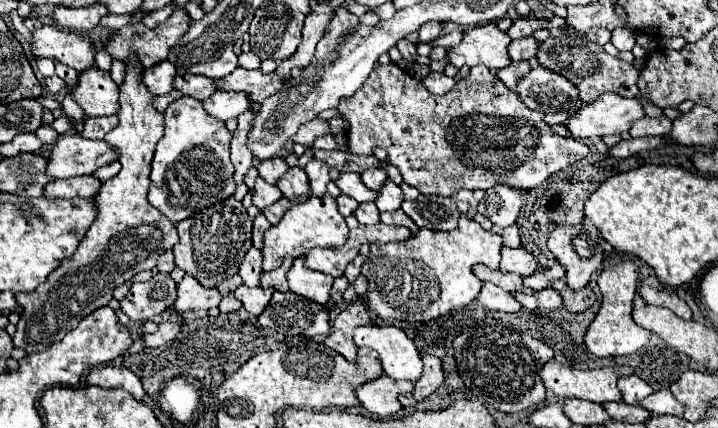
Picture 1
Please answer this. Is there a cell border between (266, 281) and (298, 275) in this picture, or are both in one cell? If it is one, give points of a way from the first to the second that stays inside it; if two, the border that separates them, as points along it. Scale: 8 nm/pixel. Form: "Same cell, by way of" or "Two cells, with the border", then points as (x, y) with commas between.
Two cells, with the border (289, 291), (287, 274), (289, 273), (289, 270), (291, 269), (291, 266), (293, 265), (295, 259)

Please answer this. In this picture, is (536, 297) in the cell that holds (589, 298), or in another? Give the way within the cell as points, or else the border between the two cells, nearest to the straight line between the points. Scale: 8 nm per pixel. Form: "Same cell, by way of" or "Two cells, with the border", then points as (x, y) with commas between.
Two cells, with the border (552, 287), (561, 295), (564, 307)

